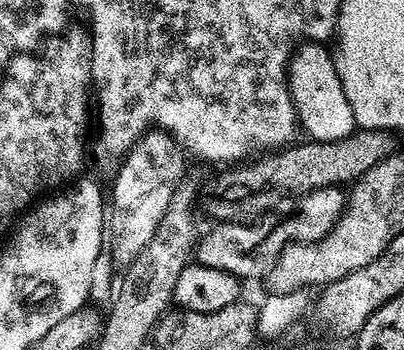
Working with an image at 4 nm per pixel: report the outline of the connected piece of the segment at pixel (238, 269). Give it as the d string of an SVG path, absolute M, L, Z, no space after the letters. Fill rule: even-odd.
M326 186L320 190L314 190L298 199L295 214L288 216L284 222L279 222L263 239L256 241L255 254L235 254L235 242L231 242L231 222L219 222L215 227L198 239L194 247L194 257L198 265L209 268L221 268L225 272L235 275L240 280L246 278L266 279L267 274L273 268L273 264L279 258L279 254L291 242L316 242L326 236L337 224L337 220L347 209L348 195L343 186Z

